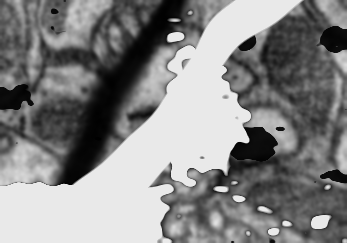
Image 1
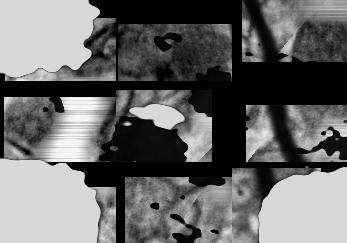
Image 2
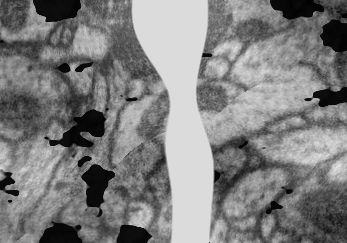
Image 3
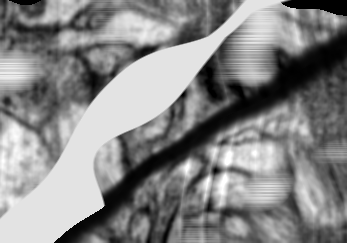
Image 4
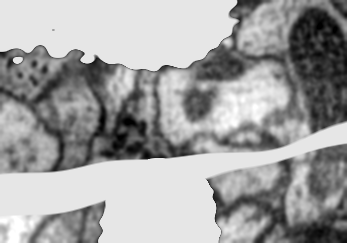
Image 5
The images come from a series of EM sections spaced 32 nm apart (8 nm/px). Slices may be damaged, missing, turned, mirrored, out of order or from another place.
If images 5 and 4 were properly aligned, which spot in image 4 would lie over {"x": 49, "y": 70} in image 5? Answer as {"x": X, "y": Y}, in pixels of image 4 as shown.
{"x": 49, "y": 89}

